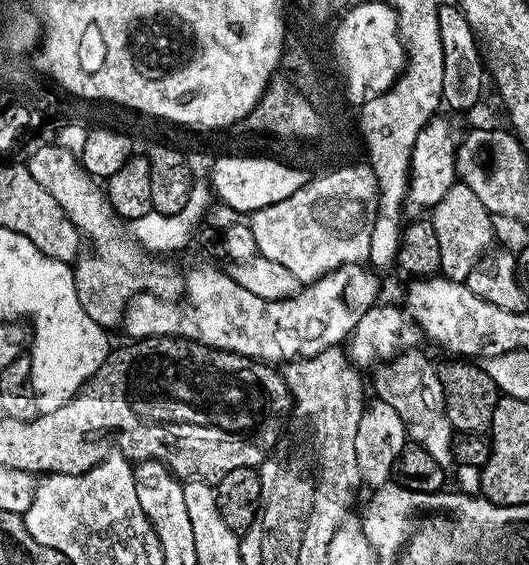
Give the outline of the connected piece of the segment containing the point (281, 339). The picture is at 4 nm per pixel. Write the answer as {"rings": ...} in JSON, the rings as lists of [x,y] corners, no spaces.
{"rings":[[[365,264],[344,265],[341,269],[325,273],[318,281],[309,282],[305,288],[285,301],[265,301],[260,299],[260,295],[252,295],[252,291],[244,291],[240,283],[230,278],[229,272],[222,270],[221,273],[210,265],[198,265],[190,274],[185,274],[185,296],[181,303],[165,301],[150,292],[138,293],[131,297],[129,305],[126,306],[124,330],[126,329],[127,335],[130,336],[127,338],[130,339],[181,337],[187,341],[199,341],[200,344],[213,349],[238,353],[241,357],[253,357],[267,363],[289,363],[314,357],[331,347],[341,346],[349,338],[356,323],[360,323],[360,319],[373,309],[379,300],[378,281],[373,275],[375,276]]]}

